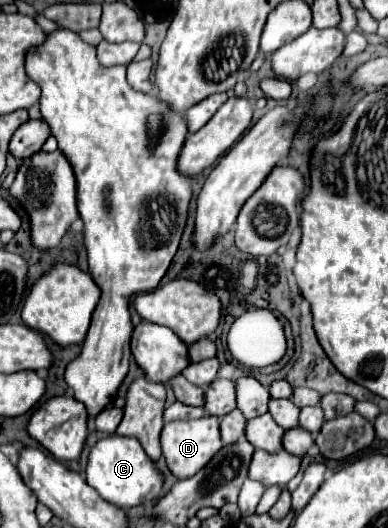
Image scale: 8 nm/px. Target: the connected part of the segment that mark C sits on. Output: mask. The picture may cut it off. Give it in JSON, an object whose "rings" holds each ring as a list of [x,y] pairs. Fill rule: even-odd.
{"rings":[[[108,435],[102,437],[88,455],[86,465],[86,483],[98,491],[98,495],[122,509],[130,509],[136,505],[150,505],[162,491],[162,475],[156,465],[148,459],[142,445],[134,437]]]}

